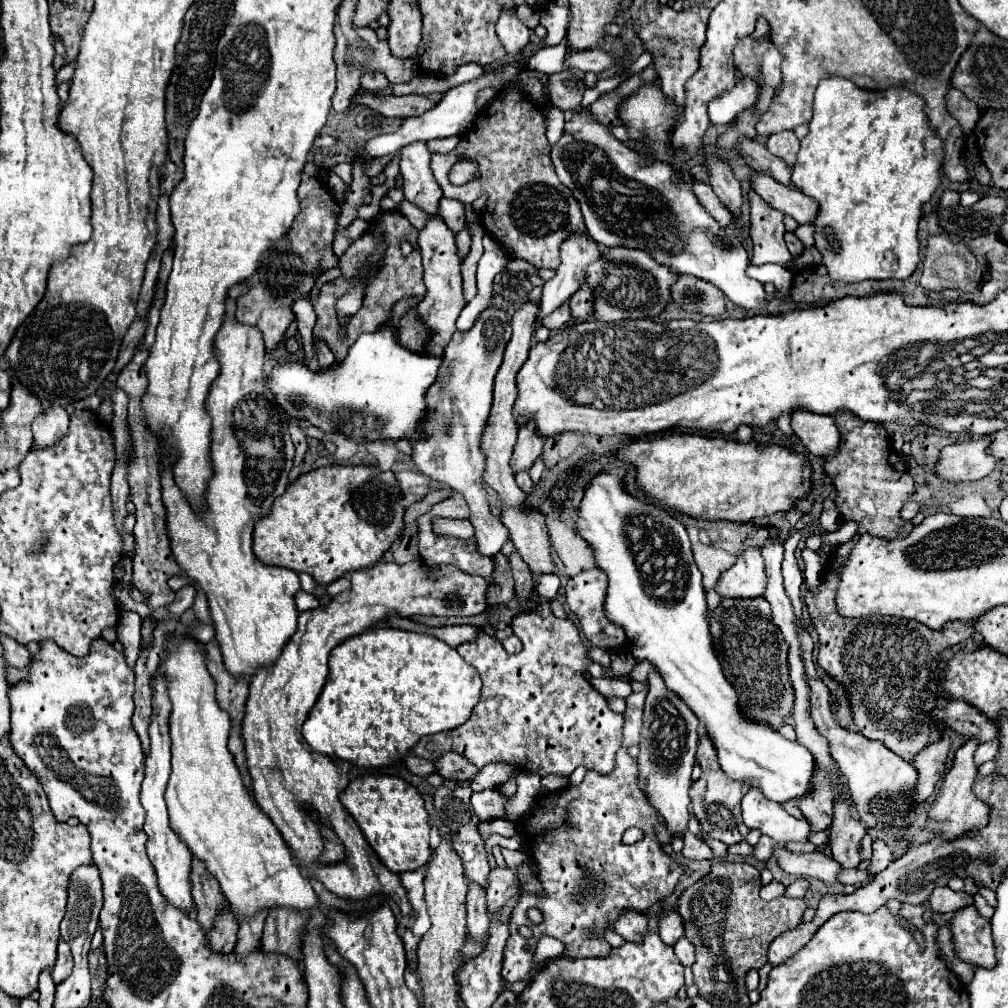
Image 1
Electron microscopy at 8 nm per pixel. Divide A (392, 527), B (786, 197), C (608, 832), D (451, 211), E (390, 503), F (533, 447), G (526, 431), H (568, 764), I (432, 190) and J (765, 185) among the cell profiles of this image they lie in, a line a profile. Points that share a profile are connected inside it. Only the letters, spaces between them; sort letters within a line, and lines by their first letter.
A E
B J
C
D
F G
H
I

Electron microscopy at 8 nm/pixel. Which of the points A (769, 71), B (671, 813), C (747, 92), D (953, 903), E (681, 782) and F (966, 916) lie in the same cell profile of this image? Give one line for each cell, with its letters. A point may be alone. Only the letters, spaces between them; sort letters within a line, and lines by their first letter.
A
B E
C
D
F

